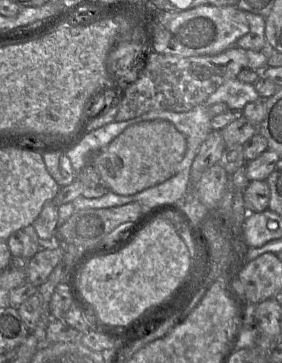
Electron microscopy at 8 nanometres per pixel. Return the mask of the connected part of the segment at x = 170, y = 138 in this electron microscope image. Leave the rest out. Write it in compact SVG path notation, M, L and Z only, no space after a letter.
M151 120L133 124L103 150L94 154L92 166L110 191L132 195L164 182L179 171L187 150L185 136L169 121Z

